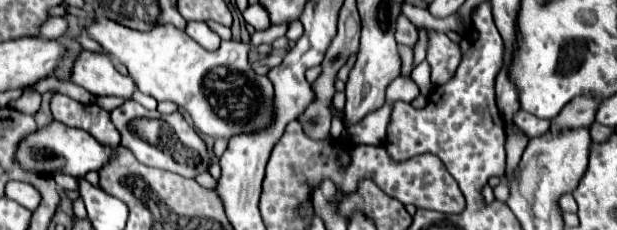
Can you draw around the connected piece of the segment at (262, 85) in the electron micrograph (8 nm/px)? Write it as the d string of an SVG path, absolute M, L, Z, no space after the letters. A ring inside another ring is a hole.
M101 17L87 27L87 33L129 69L141 93L157 101L177 103L203 135L229 141L233 135L263 131L275 121L273 85L267 75L257 75L249 65L249 43L223 41L217 51L207 51L185 31L171 25L135 31Z

